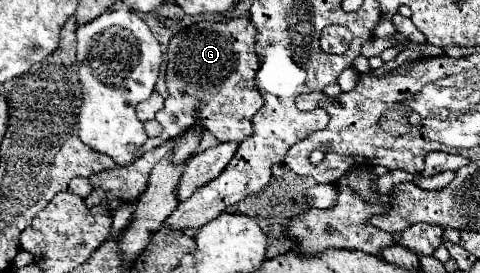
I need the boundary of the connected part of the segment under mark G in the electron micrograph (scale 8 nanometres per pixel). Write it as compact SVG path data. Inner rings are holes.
M232 18L228 22L200 20L190 28L180 30L170 40L166 52L166 88L170 96L164 100L160 114L156 114L162 132L160 136L146 140L142 154L180 136L194 124L196 116L202 120L202 126L218 138L218 142L242 142L248 138L252 134L252 116L264 106L254 82L260 66L254 46L256 28L248 18Z

